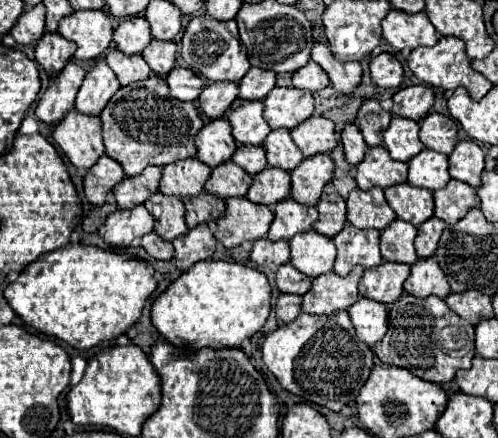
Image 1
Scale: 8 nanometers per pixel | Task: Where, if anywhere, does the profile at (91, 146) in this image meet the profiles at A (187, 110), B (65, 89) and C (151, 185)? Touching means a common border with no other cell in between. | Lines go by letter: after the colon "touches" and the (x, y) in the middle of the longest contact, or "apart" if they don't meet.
A: touches (101, 134)
B: touches (63, 116)
C: apart

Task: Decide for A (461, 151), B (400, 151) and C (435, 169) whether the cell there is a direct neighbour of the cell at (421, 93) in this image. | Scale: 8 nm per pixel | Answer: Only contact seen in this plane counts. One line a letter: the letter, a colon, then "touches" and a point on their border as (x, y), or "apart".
A: apart
B: touches (406, 118)
C: apart

